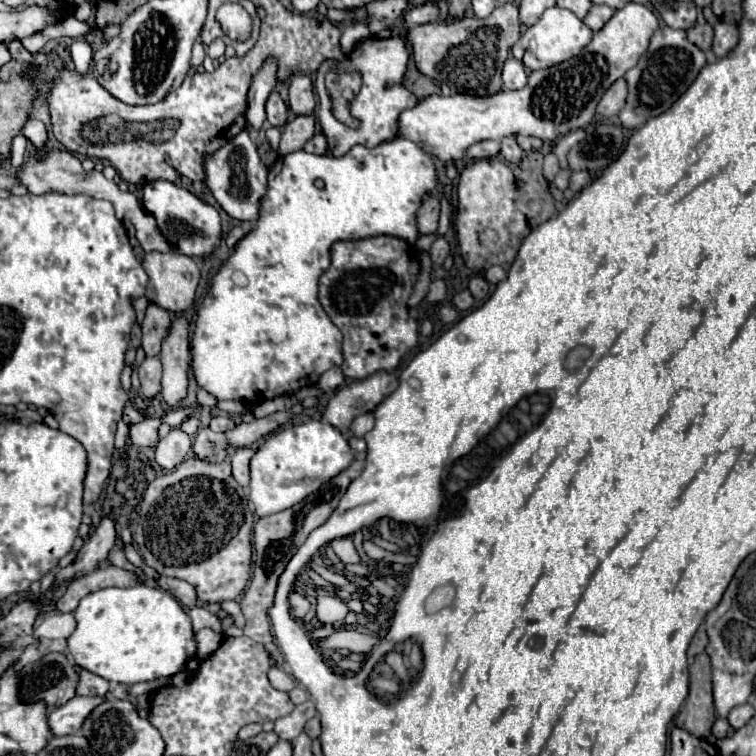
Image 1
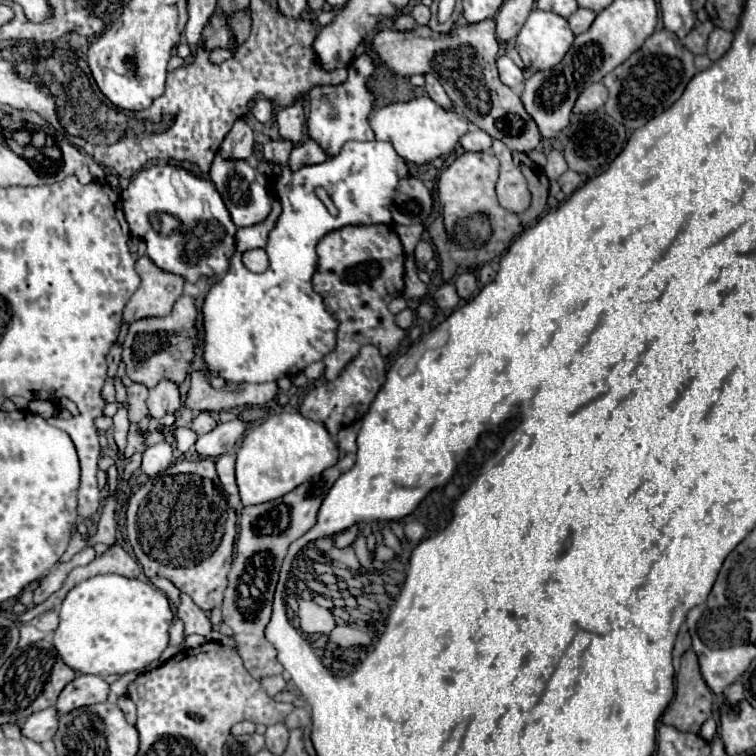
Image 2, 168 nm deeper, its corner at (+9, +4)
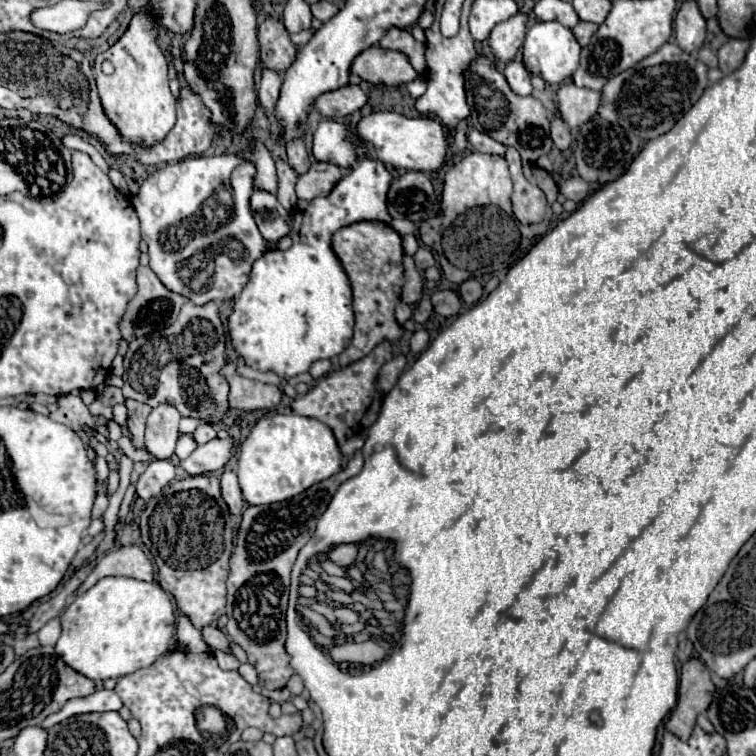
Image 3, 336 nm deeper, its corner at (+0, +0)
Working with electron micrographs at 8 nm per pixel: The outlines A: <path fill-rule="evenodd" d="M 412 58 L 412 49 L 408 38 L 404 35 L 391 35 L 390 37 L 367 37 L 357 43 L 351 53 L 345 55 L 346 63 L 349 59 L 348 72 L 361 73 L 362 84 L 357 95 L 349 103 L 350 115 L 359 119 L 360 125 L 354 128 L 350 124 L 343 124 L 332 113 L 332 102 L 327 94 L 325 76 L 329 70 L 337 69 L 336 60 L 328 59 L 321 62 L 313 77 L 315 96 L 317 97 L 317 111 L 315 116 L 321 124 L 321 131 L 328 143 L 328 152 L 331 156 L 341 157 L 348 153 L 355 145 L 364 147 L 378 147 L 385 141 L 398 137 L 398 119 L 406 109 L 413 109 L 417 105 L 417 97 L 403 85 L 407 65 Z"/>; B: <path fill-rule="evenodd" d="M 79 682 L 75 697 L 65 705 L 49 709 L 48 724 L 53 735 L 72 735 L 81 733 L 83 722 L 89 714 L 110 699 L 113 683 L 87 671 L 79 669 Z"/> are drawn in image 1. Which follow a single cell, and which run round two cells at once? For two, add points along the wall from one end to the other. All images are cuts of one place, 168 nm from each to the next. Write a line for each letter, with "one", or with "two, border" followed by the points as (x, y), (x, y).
A: one
B: two, border (76, 694), (92, 695), (108, 695)

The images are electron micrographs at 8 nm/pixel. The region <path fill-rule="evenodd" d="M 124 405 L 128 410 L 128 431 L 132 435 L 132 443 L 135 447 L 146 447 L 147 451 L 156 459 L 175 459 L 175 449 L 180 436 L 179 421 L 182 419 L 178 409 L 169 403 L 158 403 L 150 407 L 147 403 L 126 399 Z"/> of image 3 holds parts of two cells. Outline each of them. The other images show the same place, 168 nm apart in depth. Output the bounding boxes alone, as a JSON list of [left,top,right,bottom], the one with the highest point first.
[[124,399,152,447],[144,403,182,459]]

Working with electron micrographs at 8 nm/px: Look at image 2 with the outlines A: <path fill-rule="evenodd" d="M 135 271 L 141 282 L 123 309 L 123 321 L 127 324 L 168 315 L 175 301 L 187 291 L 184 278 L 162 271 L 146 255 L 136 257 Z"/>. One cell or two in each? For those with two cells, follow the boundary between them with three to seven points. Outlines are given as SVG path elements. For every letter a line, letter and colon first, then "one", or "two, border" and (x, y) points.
A: one

